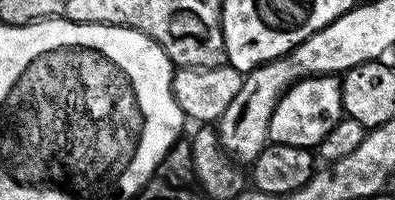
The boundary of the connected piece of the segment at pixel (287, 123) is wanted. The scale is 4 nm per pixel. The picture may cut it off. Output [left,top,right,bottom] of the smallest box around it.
[268,75,342,149]

